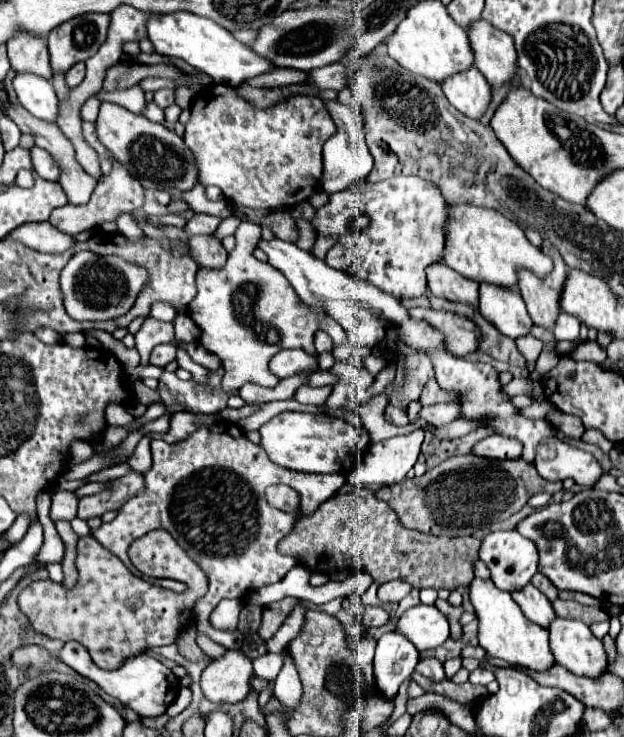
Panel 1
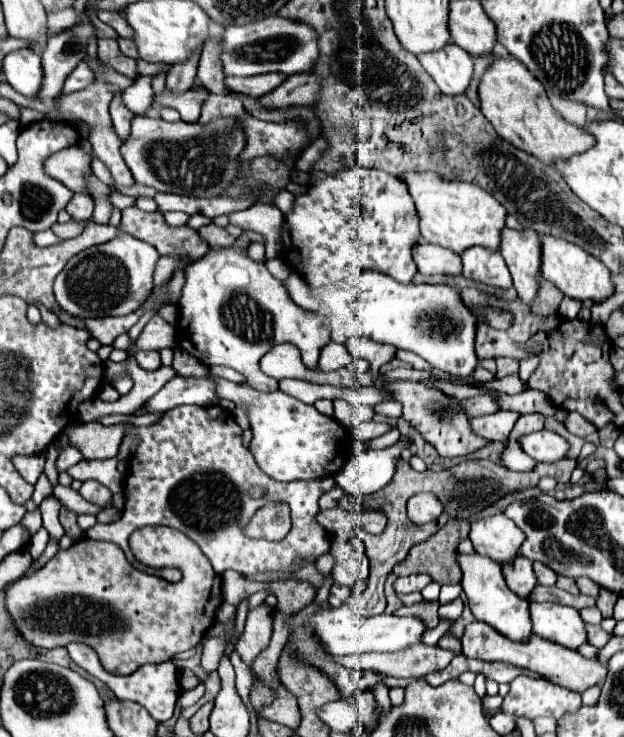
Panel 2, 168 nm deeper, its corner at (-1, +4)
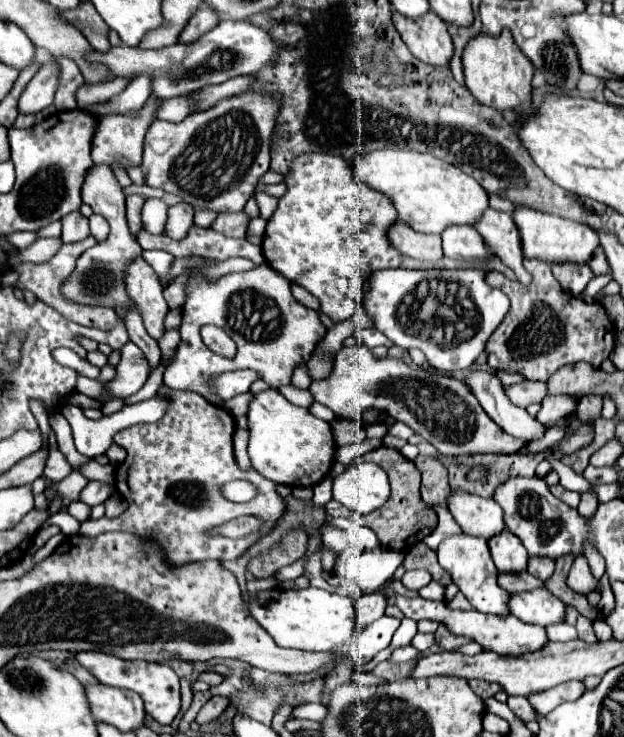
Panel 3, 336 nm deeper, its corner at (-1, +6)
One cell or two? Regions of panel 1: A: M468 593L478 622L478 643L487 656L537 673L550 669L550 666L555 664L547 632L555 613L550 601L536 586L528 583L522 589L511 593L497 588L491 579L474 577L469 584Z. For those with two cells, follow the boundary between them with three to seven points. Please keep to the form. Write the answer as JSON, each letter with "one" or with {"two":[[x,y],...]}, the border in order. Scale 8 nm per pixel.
{"A":{"two":[[511,593],[513,601],[521,611],[532,621],[546,628]]}}

